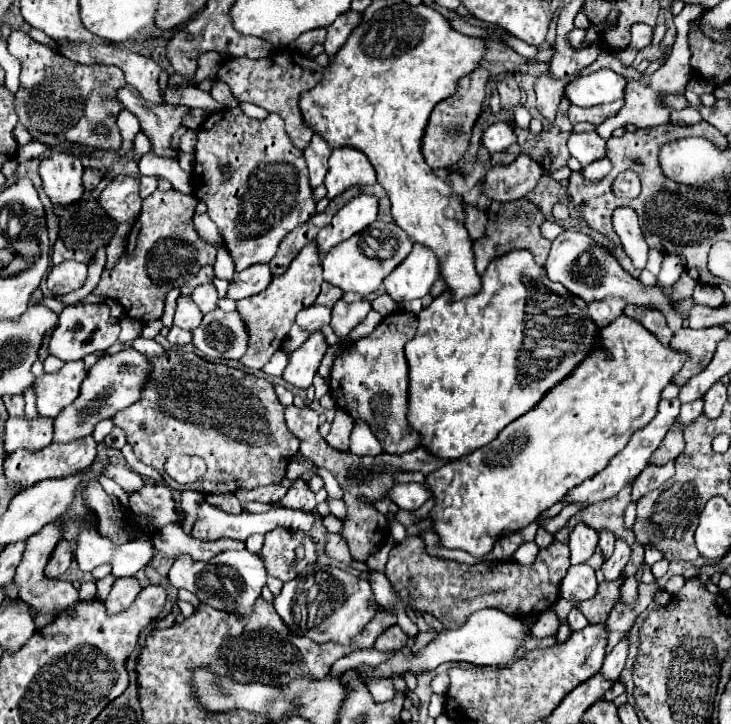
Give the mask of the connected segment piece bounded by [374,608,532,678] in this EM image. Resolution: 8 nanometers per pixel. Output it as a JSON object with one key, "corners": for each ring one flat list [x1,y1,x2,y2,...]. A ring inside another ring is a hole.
{"corners":[[484,608,472,614,466,624,458,630,442,630,418,656,412,660,406,660,404,654,396,652,388,662,382,662,374,668,374,674,378,678,390,678,392,674,404,674,410,670,412,674,430,672,442,662,470,662,474,666,504,666,510,664,518,652,518,648,524,646,526,638,532,636,532,626,522,622,516,616,508,616,496,608]]}

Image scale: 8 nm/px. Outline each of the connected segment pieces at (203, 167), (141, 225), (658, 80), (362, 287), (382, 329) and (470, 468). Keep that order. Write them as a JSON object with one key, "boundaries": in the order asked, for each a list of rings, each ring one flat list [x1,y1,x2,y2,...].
{"boundaries":[[[238,108,212,112,206,116,204,124,198,130,194,156,194,196,206,202,208,216,216,222,222,240,230,248,228,252,234,258,238,272,258,262,270,262,286,234,316,214,316,202,312,198,312,186,308,186,308,168,304,154,292,146,292,140,284,130,284,120,278,114,268,114,264,120,254,120,242,114]],[[156,190,150,198,144,198,142,214,132,224,124,256,112,272,102,274,94,294,116,300,134,320,160,320,166,294,192,280,202,266,214,266,218,256,218,246,208,244,194,230,192,204,196,204,196,198,178,190]],[[686,4,684,10,674,16,674,22,676,22,676,30,678,30,678,36,676,36,676,42,674,42,674,50,672,50,672,56,666,60,664,66,660,66,654,74,644,74,640,80,634,80,634,82,628,82,626,84,626,104,624,108,614,116,614,118,608,118,606,122,602,122,596,132,602,136,602,138,610,138,612,132,616,128,624,128,628,124,634,124,636,128,650,128,650,126,658,126,658,124,668,124,670,122,670,110,664,108,660,102,658,102,658,96,660,94,666,94,666,92,678,92,682,94,688,80,692,78,690,72,690,50,688,50,688,30,690,30,690,20,696,18,700,12,704,12,704,6,702,4]],[[376,220,372,226,366,226,360,234,340,242,322,260,324,268,324,280,332,286,344,290,344,292,356,292,360,296,368,296,378,290,382,280,410,254,412,240,404,230,396,226,396,222,384,222]],[[398,310,386,316,372,334,350,342,334,360,330,372,330,394,352,418,362,418,388,454,402,454,420,448,420,434,406,422,408,414,408,362,404,344,416,334,418,318,412,312]],[[624,314,618,316,614,322,610,322,608,326,600,328,600,330,598,330,598,338,596,338,596,348,588,354,588,358,584,358,584,362,580,362,580,366,576,366,576,370,572,370,572,374,570,374,568,378,564,378,564,382,560,382,560,384,556,384,556,388,548,390,548,394,544,394,544,398,542,398,540,404,536,404,532,410,528,410,528,414,524,414,524,416,516,418,514,422,510,422,510,424,492,440,492,444,482,446,480,450,474,450,472,454,468,454,468,458,464,458,464,460,460,460,460,462,450,462,450,464,438,468,436,472,432,472,430,476,426,476,426,480,428,480,430,488,432,488,432,496,436,498,436,506,434,506,434,510,430,512,430,518,434,520,434,532,438,532,442,544,444,544,446,548,460,548,460,550,466,550,468,554,472,554,472,556,476,556,476,558,484,558,484,556,492,550,494,542,496,542,500,536,510,534,510,532,516,532,516,530,520,530,520,528,526,528,528,524,532,524,532,522,538,518,538,514,540,514,542,510,546,510,546,508,550,508,552,504,560,502,560,500,564,498,564,494,566,494,570,488,582,484,584,480,588,480,588,478,592,478,594,474,598,474,600,470,604,470,604,468,608,466,608,462,628,444,630,436,632,436,638,428,646,426,646,424,654,418,654,414,658,412,658,404,660,404,660,394,662,394,662,390,672,382,674,374,684,366,686,356,688,356,688,354,680,354,680,350,674,350,672,346,664,346,654,334,648,334,648,330,644,330,644,326,640,326,640,322,636,322,634,318,628,318,628,316,624,316]]]}

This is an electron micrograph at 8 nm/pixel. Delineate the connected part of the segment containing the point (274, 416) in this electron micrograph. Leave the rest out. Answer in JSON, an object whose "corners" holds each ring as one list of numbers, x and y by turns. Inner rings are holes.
{"corners":[[168,350,168,356,164,356,164,358,154,358,154,360,150,360,150,362,154,364,154,372,152,372,150,382,148,382,146,388,144,388,142,398,140,398,136,404,132,404,130,408,120,410,120,412,112,418,114,424,120,426,120,428,126,432,128,444,134,448,134,454,136,454,136,458,138,458,140,462,144,462,144,464,156,468,156,470,164,476,164,482,168,482,170,488,176,488,176,490,188,488,188,490,196,490,196,492,200,492,200,494,234,494,238,488,256,488,256,486,266,486,266,484,280,484,280,482,284,480,284,476,286,476,286,466,288,466,290,458,298,452,300,440,298,440,294,434,290,434,290,430,288,430,288,426,286,426,286,422,284,422,284,406,280,404,280,400,278,400,278,396,276,396,276,392,274,392,274,386,272,386,268,380,258,378,258,376,250,376,250,374,238,370,238,368,228,366,228,364,204,362,204,360,202,360,200,356,196,356,194,352,184,352,184,350],[172,454,200,456,200,458,206,462,206,474,204,474,200,480,196,480,194,484,186,484,186,486,178,484,176,480,172,480,172,478,164,472,164,462,166,462,166,458,172,456]]}

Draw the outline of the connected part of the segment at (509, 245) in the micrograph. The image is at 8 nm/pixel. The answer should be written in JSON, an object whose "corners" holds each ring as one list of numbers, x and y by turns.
{"corners":[[520,198,516,202,508,202,508,204,502,204,502,202,492,202,490,208,488,208,488,224,486,224,486,234,484,238,480,238,480,242,474,242,472,244,472,250,474,250,474,258,476,258,476,272,478,274,484,274,486,266,490,264,492,258,496,256,502,256,506,254,508,250,520,250,520,248,526,248,534,254,534,260,544,266,546,258,548,258,548,250,550,250,550,240,542,236,540,232,540,226,546,222,544,214,540,212,540,208,526,200,526,198]]}

